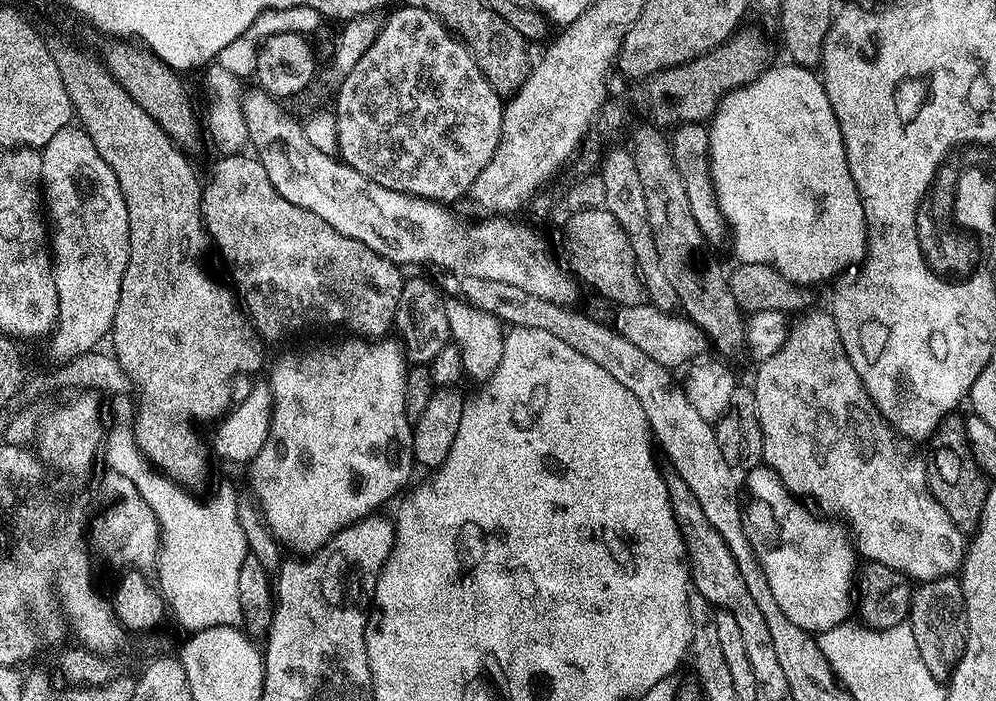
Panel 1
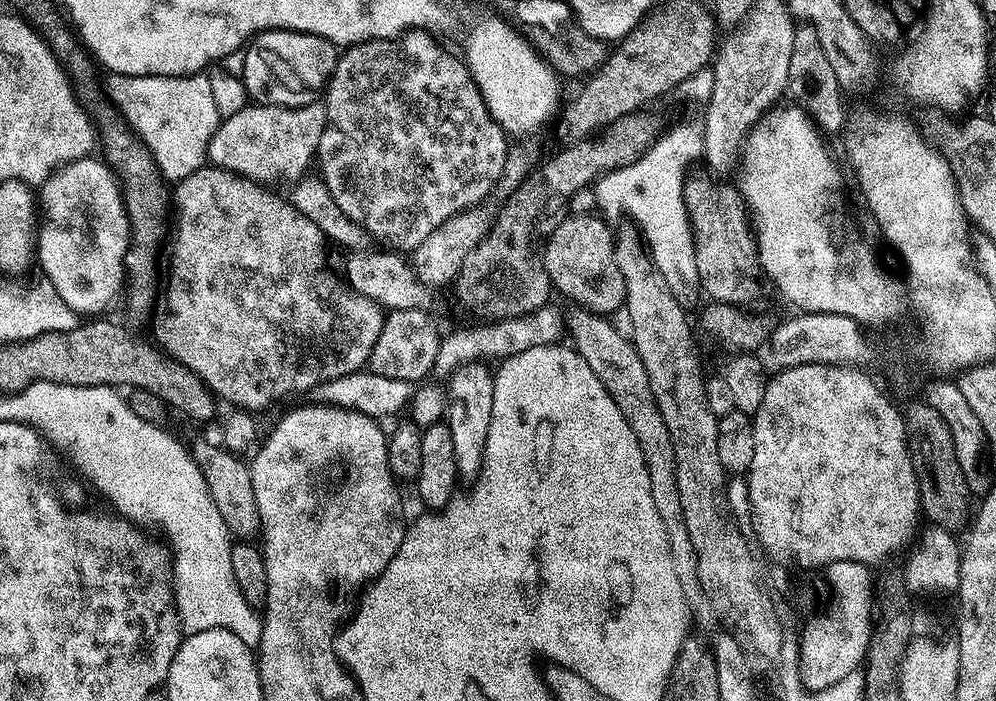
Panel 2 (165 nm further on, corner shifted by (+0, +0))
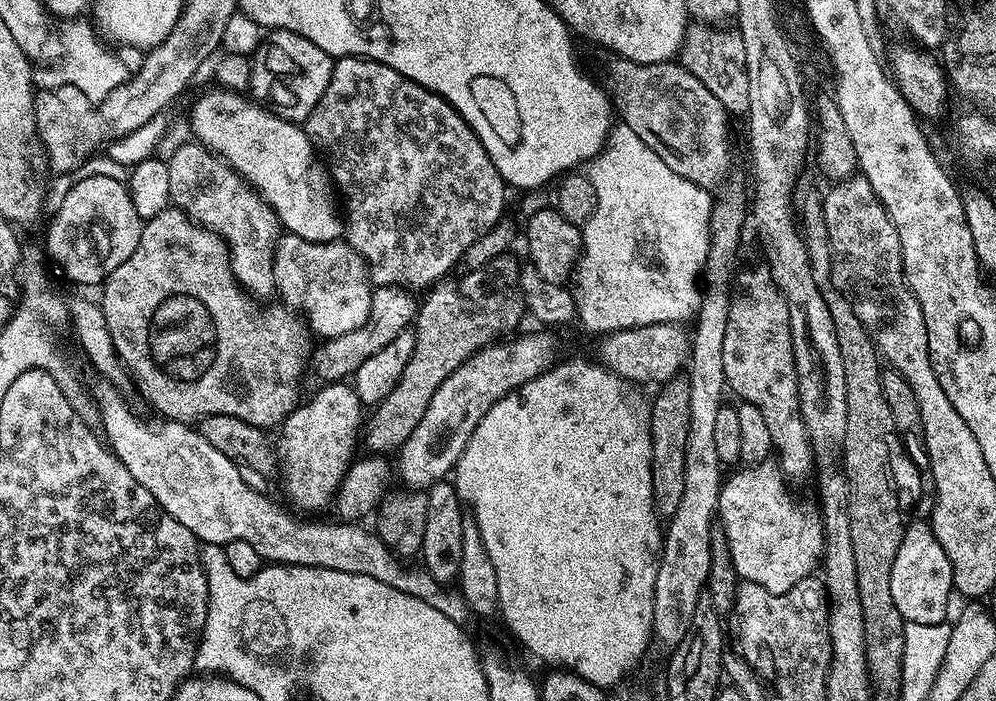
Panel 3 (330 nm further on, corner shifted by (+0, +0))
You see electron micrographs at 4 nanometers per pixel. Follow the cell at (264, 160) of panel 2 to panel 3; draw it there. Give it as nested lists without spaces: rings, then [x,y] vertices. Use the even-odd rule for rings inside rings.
[[[199,142],[184,144],[166,160],[169,168],[171,203],[183,208],[197,224],[212,229],[228,246],[232,272],[245,293],[272,292],[272,258],[282,225],[276,211],[260,193]]]

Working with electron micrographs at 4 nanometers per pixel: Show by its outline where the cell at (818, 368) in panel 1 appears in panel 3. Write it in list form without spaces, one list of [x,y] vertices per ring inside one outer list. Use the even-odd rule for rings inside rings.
[[[759,462],[751,466],[741,467],[741,472],[736,472],[732,477],[725,479],[720,486],[720,499],[718,501],[718,524],[720,522],[724,543],[728,546],[728,555],[732,557],[732,568],[735,570],[737,577],[740,580],[749,580],[758,586],[762,586],[766,591],[773,592],[774,594],[782,594],[786,590],[793,588],[800,580],[809,579],[813,575],[812,572],[817,571],[818,565],[821,563],[824,554],[824,522],[821,513],[818,511],[817,505],[812,504],[799,504],[796,500],[791,500],[788,497],[788,492],[784,489],[786,483],[785,477],[782,475],[779,467],[775,463]]]

